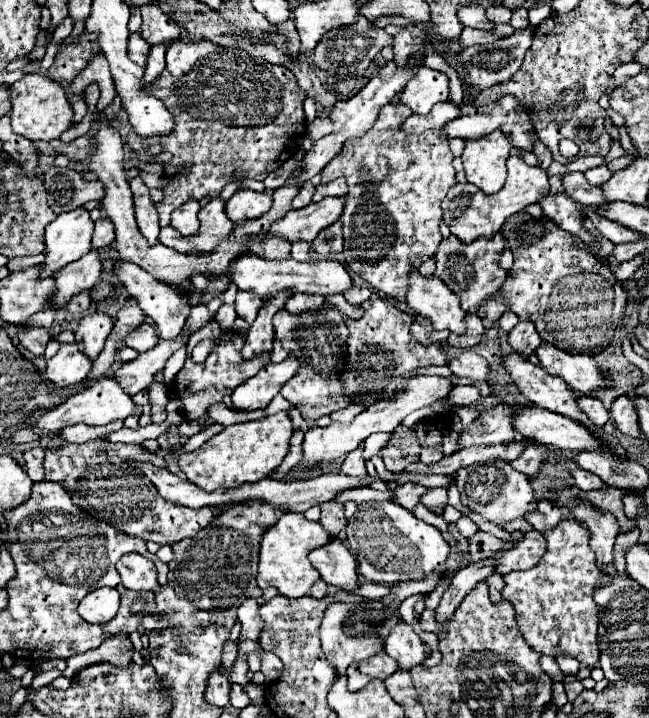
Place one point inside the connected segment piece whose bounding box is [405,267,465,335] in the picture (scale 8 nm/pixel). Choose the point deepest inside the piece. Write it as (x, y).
(427, 296)

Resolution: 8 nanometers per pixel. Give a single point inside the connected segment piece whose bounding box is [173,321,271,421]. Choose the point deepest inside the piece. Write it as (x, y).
(197, 386)

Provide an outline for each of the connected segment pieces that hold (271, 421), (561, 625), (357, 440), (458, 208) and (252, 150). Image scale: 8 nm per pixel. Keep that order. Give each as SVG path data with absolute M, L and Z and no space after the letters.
M279 411L277 415L263 417L257 421L235 423L213 435L197 451L183 453L179 457L179 467L191 483L203 487L205 491L215 491L219 487L237 487L239 483L247 481L255 483L259 479L265 479L275 467L281 465L281 461L291 449L291 435L293 425L287 411Z
M575 519L561 521L553 531L545 533L547 553L539 565L527 571L511 571L503 575L503 597L513 603L517 611L517 625L527 643L543 655L571 655L585 665L595 665L599 659L597 627L599 607L593 601L597 587L613 583L613 579L597 567L595 553L589 547L590 533Z
M425 375L411 377L409 383L405 385L405 389L399 395L395 395L391 399L377 401L375 405L371 405L365 411L361 411L351 423L331 423L327 427L311 427L305 433L301 463L307 465L307 467L313 467L315 463L321 463L321 461L333 461L333 459L345 457L347 453L357 449L369 435L373 435L377 431L393 431L409 413L413 413L413 411L417 411L421 407L433 405L435 401L447 397L451 389L453 389L451 381L443 379L443 377L425 377Z
M509 157L509 175L507 181L503 185L501 191L487 195L481 189L471 189L471 191L463 191L461 195L455 197L445 197L443 199L443 221L449 225L451 233L463 241L463 243L471 243L477 237L495 237L501 229L501 225L515 215L517 211L525 209L531 203L537 203L539 195L543 195L543 191L549 191L549 183L547 183L547 173L541 167L531 167L527 165L521 157Z
M173 41L167 47L167 65L157 81L145 87L147 95L155 95L165 103L173 115L175 129L167 137L141 137L133 129L129 131L125 145L141 155L141 159L155 159L149 153L151 145L161 145L163 153L171 153L171 161L161 163L167 185L163 187L163 201L159 201L157 213L161 227L169 225L171 211L187 199L201 199L205 195L219 197L221 189L235 177L237 171L247 179L263 181L271 171L283 165L299 147L305 137L305 91L299 89L295 75L285 65L273 65L261 57L253 57L239 49L225 49L213 41Z

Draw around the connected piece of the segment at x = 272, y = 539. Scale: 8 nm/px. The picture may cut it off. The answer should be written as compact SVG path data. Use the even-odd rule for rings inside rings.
M283 513L281 519L271 525L261 539L261 551L259 551L259 573L257 573L257 585L261 589L265 587L277 587L281 595L293 599L303 597L309 593L309 587L321 577L319 571L309 563L307 553L323 543L327 543L331 535L323 531L319 523L307 521L303 513Z

